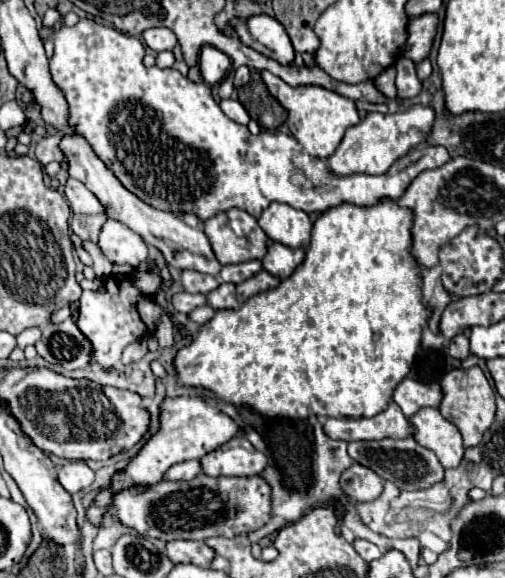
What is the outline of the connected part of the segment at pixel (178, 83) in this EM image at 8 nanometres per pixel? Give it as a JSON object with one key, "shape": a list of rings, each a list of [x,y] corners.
{"shape":[[[88,17],[80,19],[74,27],[62,25],[60,29],[56,29],[54,35],[52,35],[52,41],[54,41],[54,55],[52,55],[52,59],[50,59],[50,71],[52,71],[54,83],[64,91],[64,95],[66,95],[66,99],[68,99],[68,105],[70,105],[70,121],[76,125],[78,133],[88,139],[88,143],[94,147],[94,151],[98,153],[98,157],[114,171],[114,175],[120,179],[120,183],[122,183],[128,191],[132,191],[132,193],[134,193],[136,197],[140,197],[144,203],[148,203],[148,205],[152,205],[152,207],[156,207],[156,209],[162,209],[162,211],[172,211],[172,213],[178,213],[178,211],[180,211],[180,213],[196,213],[196,215],[204,221],[204,219],[208,219],[208,217],[212,217],[212,215],[216,215],[216,213],[228,211],[228,209],[232,209],[232,207],[238,207],[238,209],[242,209],[242,211],[248,211],[252,217],[260,217],[260,213],[262,213],[272,201],[290,205],[290,207],[294,207],[294,209],[302,209],[302,211],[306,211],[306,213],[310,213],[310,211],[322,213],[322,211],[328,211],[328,209],[338,207],[338,205],[342,205],[342,203],[350,203],[350,205],[358,205],[358,207],[368,207],[368,205],[380,203],[382,199],[394,199],[394,201],[396,201],[398,197],[402,197],[402,193],[404,193],[406,187],[412,183],[412,179],[418,177],[422,171],[442,167],[444,163],[450,161],[448,151],[446,151],[444,147],[434,145],[434,147],[424,147],[424,149],[412,149],[412,151],[408,151],[404,157],[400,157],[398,161],[394,161],[392,167],[386,171],[386,175],[392,177],[392,179],[376,179],[376,177],[372,177],[372,175],[336,177],[336,175],[330,173],[330,169],[326,167],[326,161],[322,161],[322,159],[318,159],[318,157],[310,157],[310,155],[306,153],[306,149],[304,149],[294,137],[284,135],[284,133],[280,133],[280,131],[276,131],[276,133],[262,131],[260,135],[252,135],[244,125],[238,125],[238,123],[230,121],[230,119],[222,113],[220,105],[212,99],[212,85],[216,85],[216,83],[222,81],[222,77],[226,75],[226,71],[230,69],[230,59],[228,59],[228,55],[224,55],[224,53],[218,51],[216,47],[204,47],[204,49],[202,49],[200,61],[198,61],[202,81],[200,81],[200,83],[192,83],[192,81],[186,79],[184,75],[180,75],[176,69],[160,69],[160,67],[156,67],[156,65],[154,65],[154,67],[146,67],[146,65],[142,63],[142,59],[144,59],[144,45],[142,45],[140,39],[136,39],[136,37],[132,37],[132,35],[126,35],[126,33],[120,33],[120,31],[116,31],[116,29],[112,29],[112,27],[106,27],[106,25],[102,25],[102,23],[96,23],[94,19],[88,19]]]}

